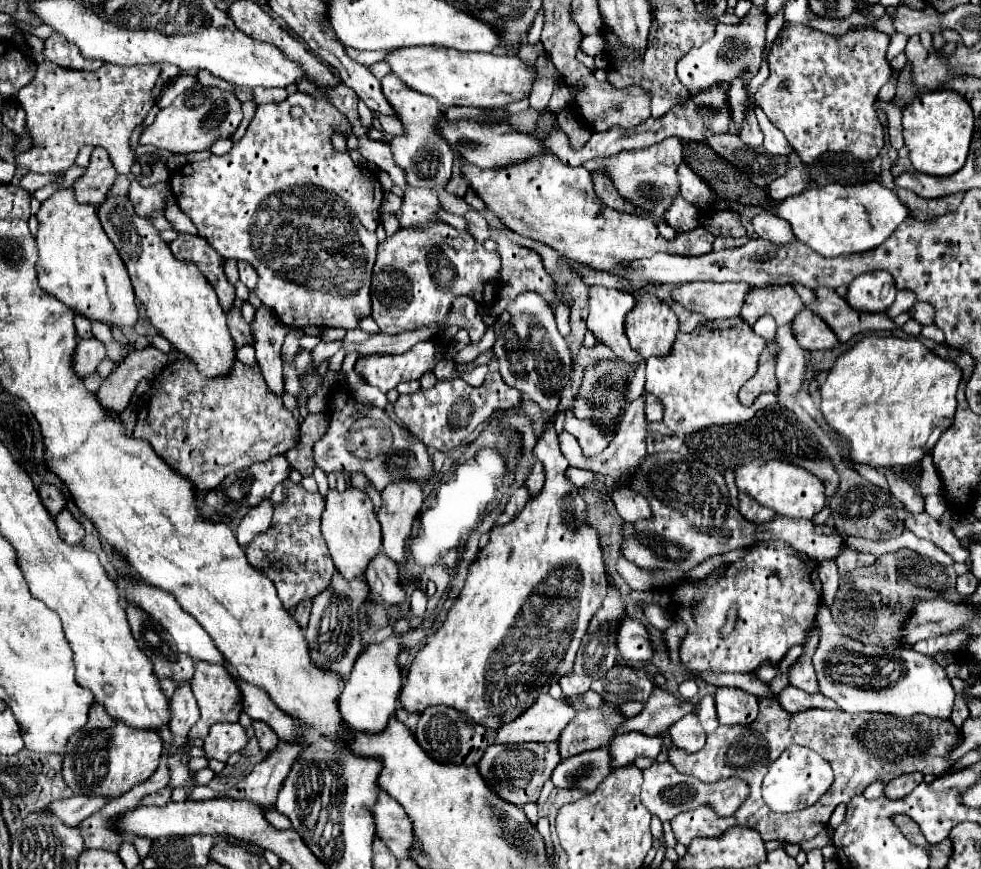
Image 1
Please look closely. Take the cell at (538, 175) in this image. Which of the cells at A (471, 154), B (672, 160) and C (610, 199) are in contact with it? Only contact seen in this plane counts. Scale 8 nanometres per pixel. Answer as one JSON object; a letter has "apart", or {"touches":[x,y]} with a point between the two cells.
{"A":{"touches":[500,166]},"B":{"touches":[659,231]},"C":{"touches":[608,204]}}

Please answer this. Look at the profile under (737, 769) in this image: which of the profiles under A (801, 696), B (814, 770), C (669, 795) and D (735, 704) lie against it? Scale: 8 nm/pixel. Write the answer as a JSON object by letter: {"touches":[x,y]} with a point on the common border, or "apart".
{"A":{"touches":[802,710]},"B":{"touches":[767,772]},"C":{"touches":[709,783]},"D":{"touches":[744,724]}}

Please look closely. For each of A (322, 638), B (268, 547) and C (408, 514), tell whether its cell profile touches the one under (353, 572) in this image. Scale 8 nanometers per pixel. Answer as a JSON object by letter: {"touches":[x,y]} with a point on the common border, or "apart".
{"A":{"touches":[348,580]},"B":{"touches":[324,538]},"C":{"touches":[381,531]}}

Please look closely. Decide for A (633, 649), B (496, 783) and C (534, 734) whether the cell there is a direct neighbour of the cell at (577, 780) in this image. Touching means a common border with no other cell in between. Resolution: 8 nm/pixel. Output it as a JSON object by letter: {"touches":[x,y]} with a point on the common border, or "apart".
{"A":"apart","B":{"touches":[553,770]},"C":"apart"}

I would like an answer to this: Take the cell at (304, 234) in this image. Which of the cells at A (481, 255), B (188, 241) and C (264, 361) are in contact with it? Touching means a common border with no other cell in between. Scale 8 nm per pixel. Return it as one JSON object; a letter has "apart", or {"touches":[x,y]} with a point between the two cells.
{"A":{"touches":[370,279]},"B":{"touches":[211,246]},"C":{"touches":[277,316]}}

